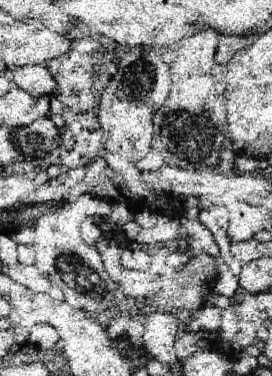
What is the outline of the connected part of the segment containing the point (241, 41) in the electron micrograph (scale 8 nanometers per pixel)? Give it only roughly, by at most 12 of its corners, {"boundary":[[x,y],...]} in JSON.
{"boundary":[[218,36],[216,62],[232,62],[238,50],[250,46],[256,36]]}

